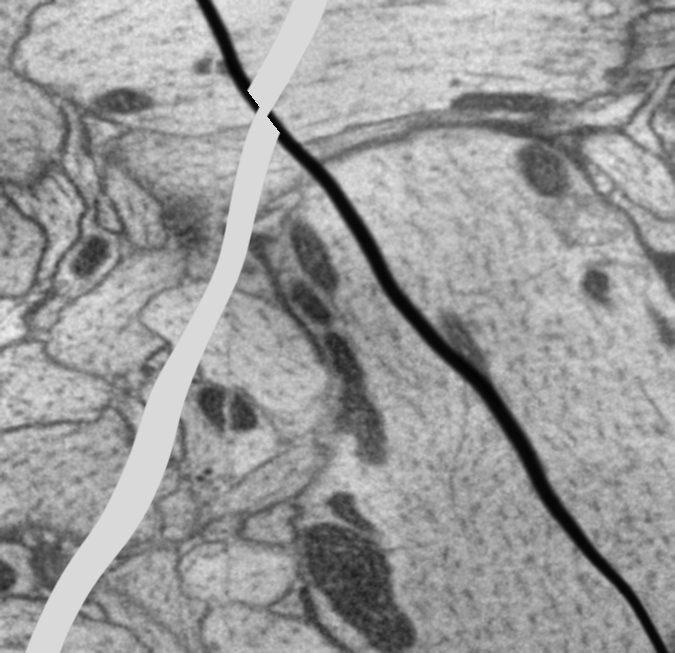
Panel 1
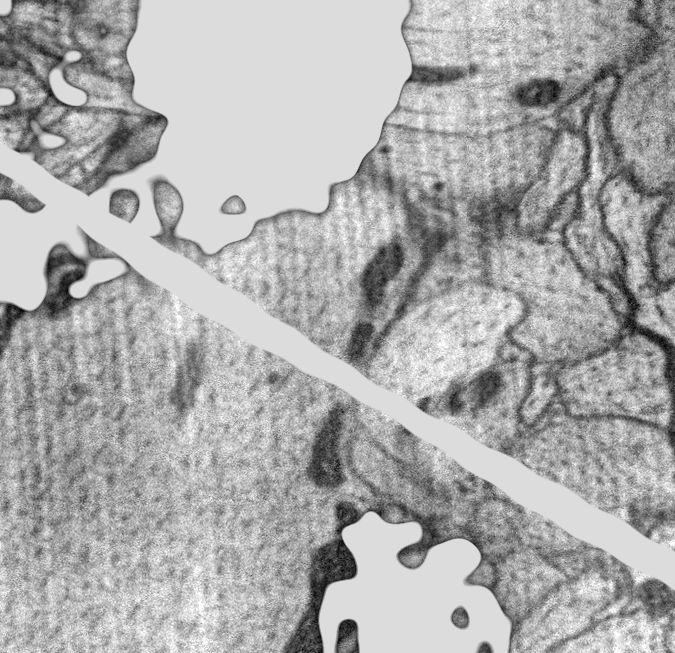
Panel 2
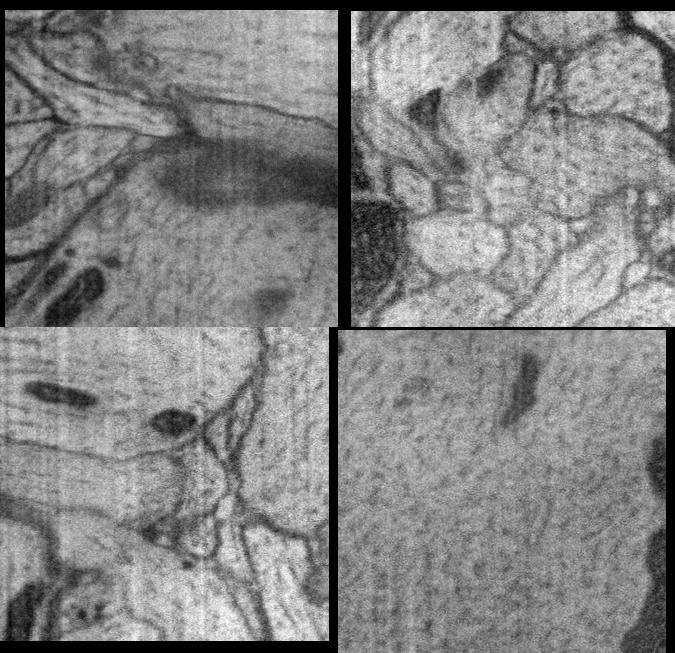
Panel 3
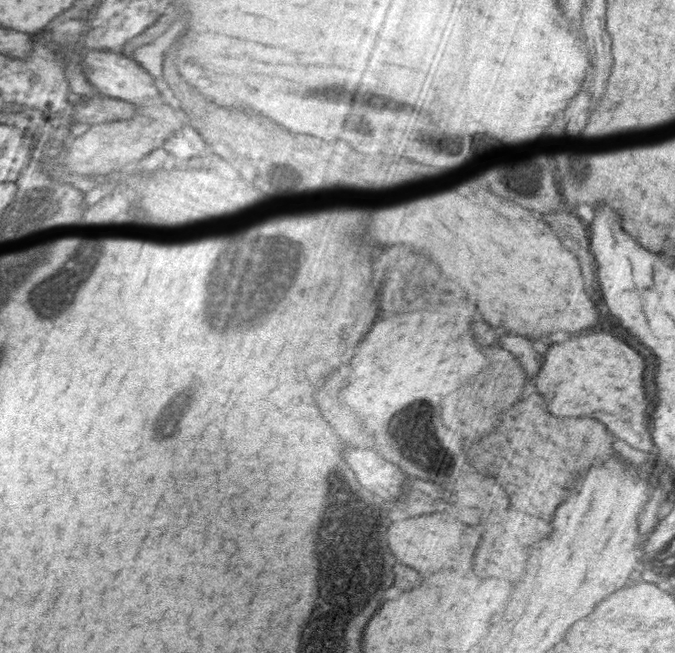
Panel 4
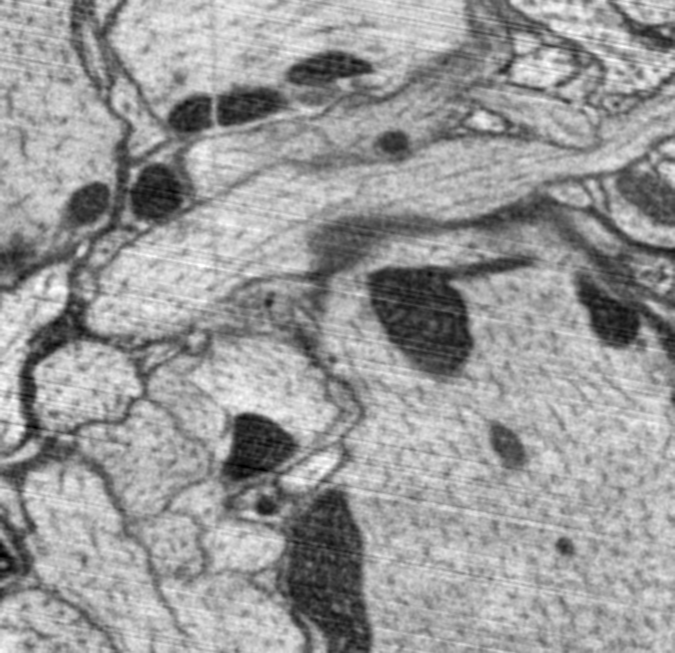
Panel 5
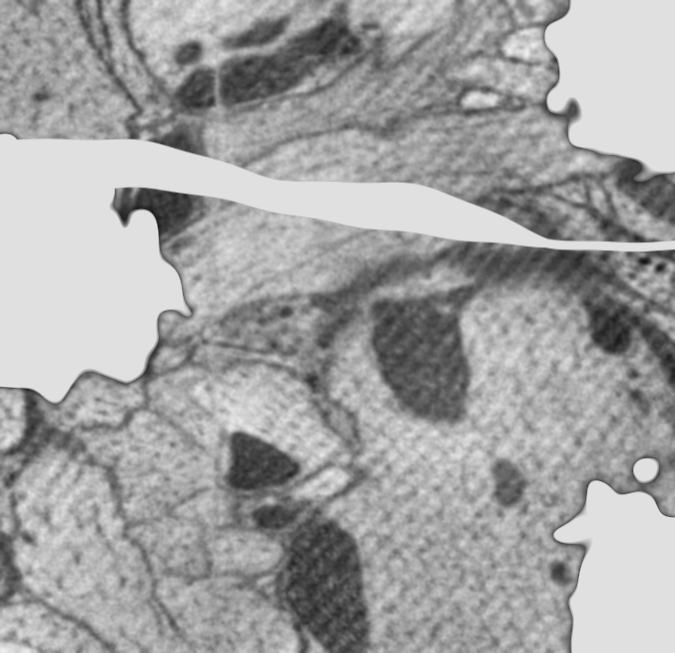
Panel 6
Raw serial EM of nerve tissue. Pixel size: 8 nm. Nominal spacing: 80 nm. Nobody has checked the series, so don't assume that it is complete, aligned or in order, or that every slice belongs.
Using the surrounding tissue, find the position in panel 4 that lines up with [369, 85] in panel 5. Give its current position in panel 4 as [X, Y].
[310, 113]

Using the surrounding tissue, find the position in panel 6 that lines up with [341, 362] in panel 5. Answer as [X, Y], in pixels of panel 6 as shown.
[337, 393]

